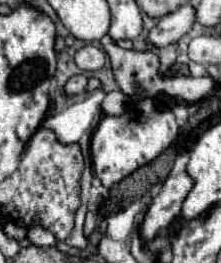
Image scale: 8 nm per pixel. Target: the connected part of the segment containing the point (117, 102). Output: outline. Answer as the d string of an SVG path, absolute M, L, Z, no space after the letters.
M120 90L108 92L104 102L102 102L102 110L104 110L104 114L120 116L124 112L124 108L126 108L126 102L128 102L128 96L124 92L120 92Z

